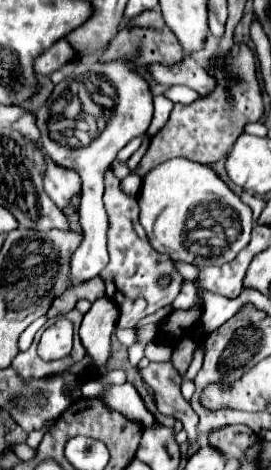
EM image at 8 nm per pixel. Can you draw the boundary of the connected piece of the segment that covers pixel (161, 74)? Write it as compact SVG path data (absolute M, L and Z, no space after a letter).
M210 34L210 42L202 51L185 55L183 61L175 67L151 65L151 75L163 85L187 85L201 95L207 95L215 89L215 77L211 77L204 69L206 60L216 51L220 39Z

